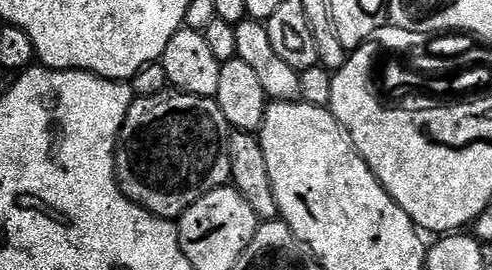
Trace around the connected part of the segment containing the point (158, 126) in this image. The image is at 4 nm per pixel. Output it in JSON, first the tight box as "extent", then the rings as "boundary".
{"extent":[115,91,232,217],"boundary":[[[182,91],[135,97],[125,115],[125,123],[119,129],[119,140],[115,142],[115,180],[120,191],[153,217],[182,217],[190,205],[197,203],[197,199],[209,191],[224,188],[230,182],[229,139],[232,132],[218,100]]]}

